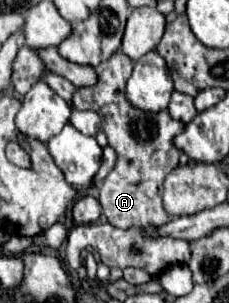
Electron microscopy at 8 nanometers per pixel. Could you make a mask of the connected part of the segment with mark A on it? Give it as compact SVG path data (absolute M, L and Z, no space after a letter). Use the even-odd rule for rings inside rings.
M117 50L109 60L101 62L97 72L97 84L77 88L71 100L71 106L77 110L95 110L103 120L103 132L107 134L109 146L117 152L117 164L109 176L99 186L99 202L109 224L115 228L141 228L145 224L161 226L169 222L169 214L161 204L161 188L165 176L177 166L179 150L173 144L173 138L183 132L185 124L173 120L167 110L157 114L133 108L125 98L125 82L131 76L133 62L121 50ZM157 150L167 152L167 164L155 166L151 160Z

